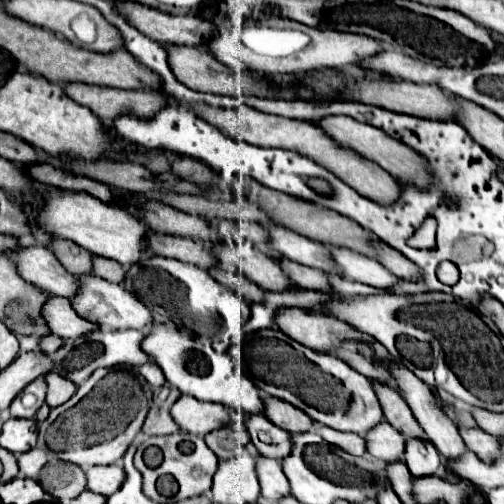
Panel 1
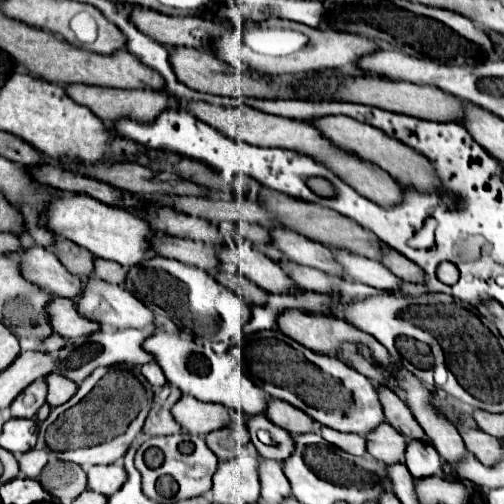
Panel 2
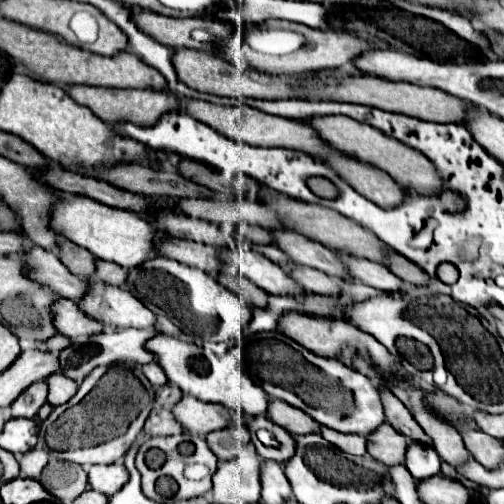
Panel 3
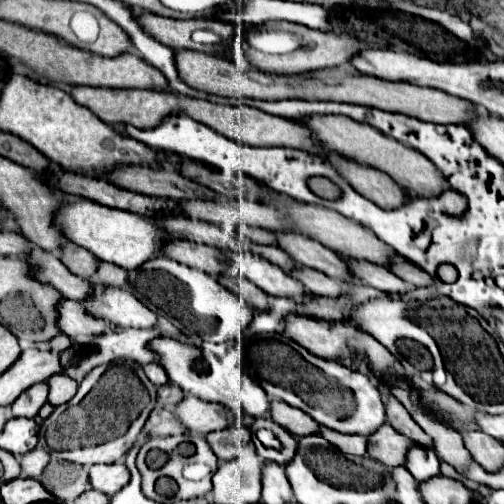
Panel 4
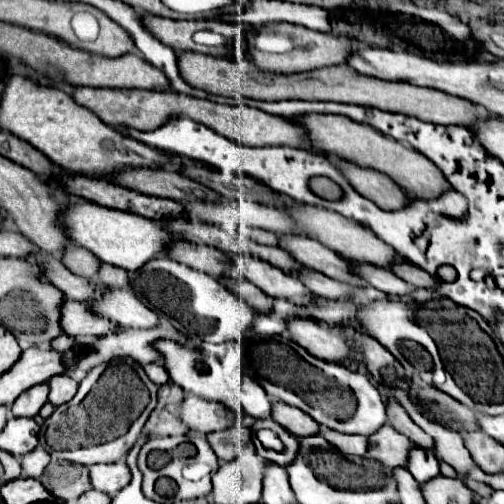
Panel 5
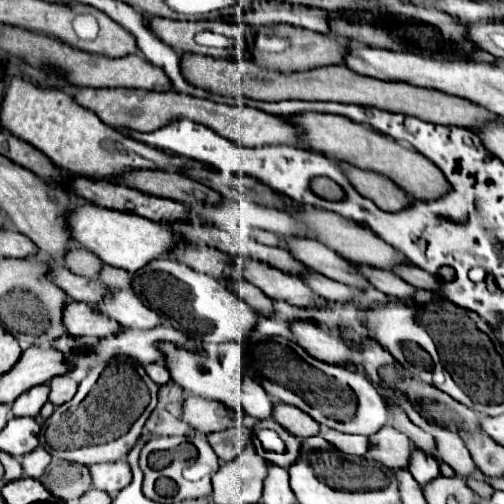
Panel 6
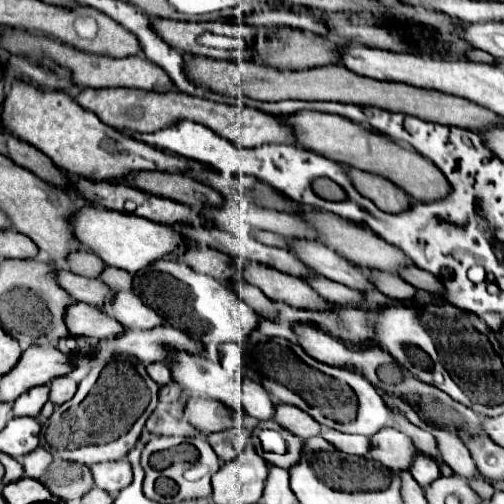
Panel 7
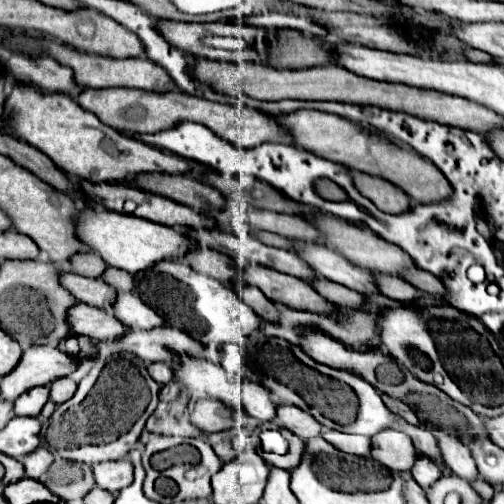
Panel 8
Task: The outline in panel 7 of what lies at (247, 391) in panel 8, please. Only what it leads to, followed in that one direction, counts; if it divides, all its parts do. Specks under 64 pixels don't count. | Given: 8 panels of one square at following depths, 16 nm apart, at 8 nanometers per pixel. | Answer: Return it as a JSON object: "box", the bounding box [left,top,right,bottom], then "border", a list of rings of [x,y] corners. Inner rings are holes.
{"box":[242,380,274,420],"border":[[[242,380],[242,408],[248,416],[254,416],[258,420],[274,418],[274,402],[270,394],[252,380]]]}

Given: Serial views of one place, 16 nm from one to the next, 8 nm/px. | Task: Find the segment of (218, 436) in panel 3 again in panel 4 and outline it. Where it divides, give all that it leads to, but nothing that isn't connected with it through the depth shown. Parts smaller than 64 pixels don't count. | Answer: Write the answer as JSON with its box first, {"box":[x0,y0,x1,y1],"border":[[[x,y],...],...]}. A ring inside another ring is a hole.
{"box":[206,430,234,460],"border":[[[220,430],[220,432],[212,432],[206,436],[212,452],[220,458],[220,460],[232,460],[234,458],[234,442],[230,436],[230,430]]]}

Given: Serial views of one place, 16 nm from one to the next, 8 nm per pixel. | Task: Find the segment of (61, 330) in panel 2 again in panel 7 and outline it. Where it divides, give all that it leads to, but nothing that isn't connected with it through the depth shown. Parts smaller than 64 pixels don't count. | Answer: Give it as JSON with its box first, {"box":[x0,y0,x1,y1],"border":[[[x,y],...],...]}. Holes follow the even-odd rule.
{"box":[66,302,124,340],"border":[[[76,302],[66,310],[66,324],[72,336],[88,336],[94,340],[116,338],[124,332],[124,326],[118,320],[84,302]]]}

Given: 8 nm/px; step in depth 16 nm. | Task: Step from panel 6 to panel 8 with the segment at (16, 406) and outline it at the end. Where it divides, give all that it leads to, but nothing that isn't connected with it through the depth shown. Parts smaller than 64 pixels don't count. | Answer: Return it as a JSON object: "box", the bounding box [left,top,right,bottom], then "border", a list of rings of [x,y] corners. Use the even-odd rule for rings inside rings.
{"box":[14,386,48,416],"border":[[[36,386],[28,392],[24,392],[16,402],[14,402],[14,414],[16,416],[38,416],[42,406],[48,402],[48,386]]]}

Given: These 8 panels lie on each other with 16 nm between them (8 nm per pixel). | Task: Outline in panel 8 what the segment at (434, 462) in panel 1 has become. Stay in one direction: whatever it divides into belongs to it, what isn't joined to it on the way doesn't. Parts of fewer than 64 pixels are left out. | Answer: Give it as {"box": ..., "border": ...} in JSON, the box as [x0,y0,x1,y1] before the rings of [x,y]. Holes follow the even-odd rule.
{"box":[412,456,442,490],"border":[[[420,456],[420,458],[416,460],[414,468],[412,468],[412,476],[414,476],[414,480],[426,490],[426,488],[430,488],[436,480],[440,480],[442,472],[440,472],[440,468],[438,468],[430,458]]]}

